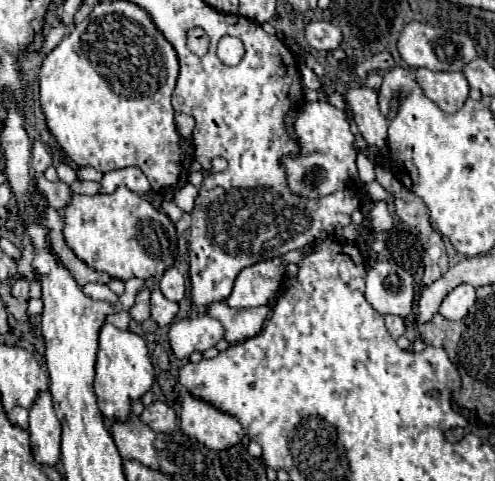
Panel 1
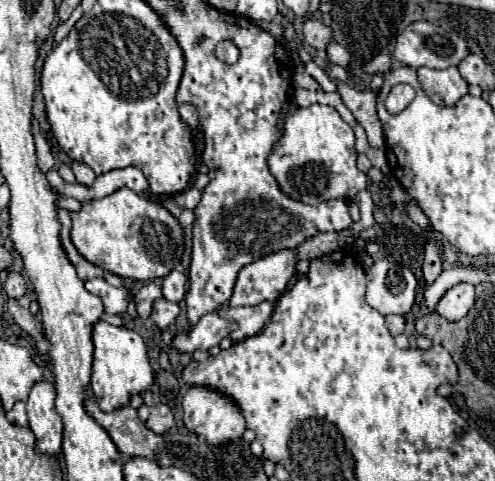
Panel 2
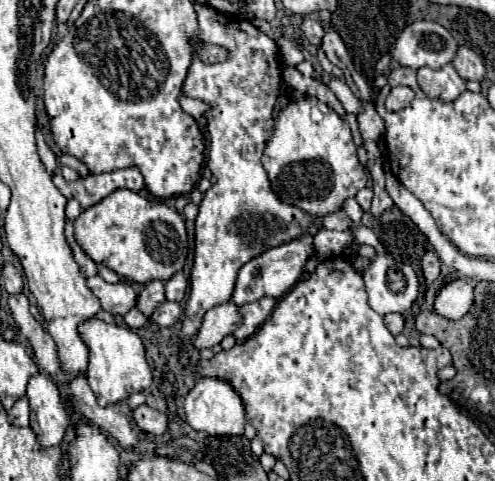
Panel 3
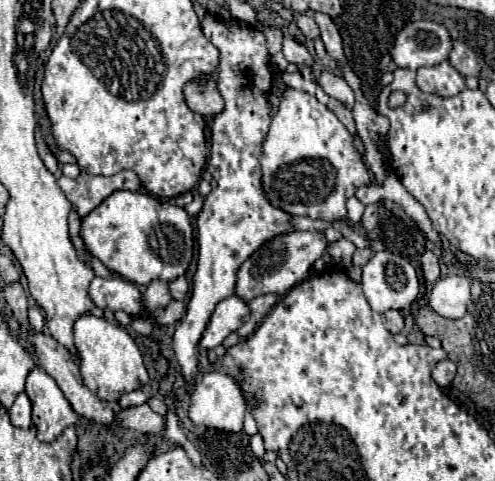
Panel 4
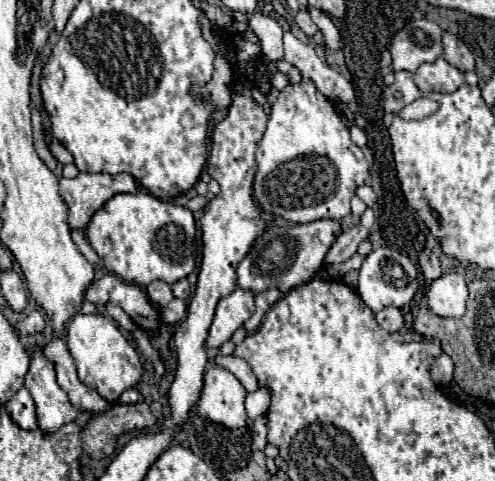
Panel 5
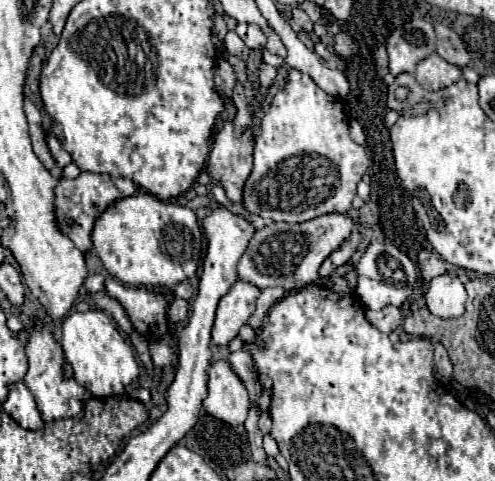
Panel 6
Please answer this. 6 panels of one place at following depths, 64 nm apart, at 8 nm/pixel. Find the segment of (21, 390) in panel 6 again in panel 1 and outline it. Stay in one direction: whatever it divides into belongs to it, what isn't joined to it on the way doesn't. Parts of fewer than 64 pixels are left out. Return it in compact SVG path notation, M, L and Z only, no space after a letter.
M16 406L16 408L12 408L10 412L8 412L8 420L12 422L12 424L16 424L16 426L20 426L20 428L28 428L28 410L26 408L22 408L22 406Z

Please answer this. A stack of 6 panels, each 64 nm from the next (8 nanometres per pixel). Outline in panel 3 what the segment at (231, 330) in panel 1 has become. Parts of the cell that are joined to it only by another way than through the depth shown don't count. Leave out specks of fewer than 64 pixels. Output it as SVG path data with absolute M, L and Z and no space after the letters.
M262 298L262 300L252 302L252 304L242 304L240 314L244 320L242 320L242 326L234 332L236 342L242 342L248 336L252 336L260 328L260 324L264 324L264 320L272 314L274 306L276 306L274 298Z

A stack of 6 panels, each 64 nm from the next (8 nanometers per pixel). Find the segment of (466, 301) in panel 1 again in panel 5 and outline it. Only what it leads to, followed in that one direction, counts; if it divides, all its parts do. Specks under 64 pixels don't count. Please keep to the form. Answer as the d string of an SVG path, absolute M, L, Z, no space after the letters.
M452 272L432 282L428 290L428 306L434 314L444 318L462 318L468 300L468 286L464 276Z

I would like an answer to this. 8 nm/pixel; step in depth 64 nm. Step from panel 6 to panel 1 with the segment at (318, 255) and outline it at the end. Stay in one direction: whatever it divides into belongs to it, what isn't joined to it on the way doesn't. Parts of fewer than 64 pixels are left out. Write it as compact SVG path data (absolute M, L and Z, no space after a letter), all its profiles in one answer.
M280 258L244 268L236 278L230 296L224 302L236 310L268 304L278 296L276 292L280 290L284 270L286 266Z

